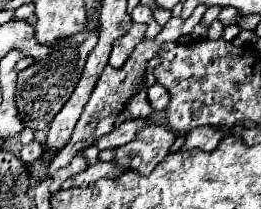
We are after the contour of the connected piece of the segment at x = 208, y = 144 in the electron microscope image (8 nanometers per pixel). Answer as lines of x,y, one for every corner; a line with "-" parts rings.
203,126
203,128
195,128
191,130
187,136
185,136
185,150
193,150
193,148
199,148
199,150
205,150
205,152
211,152
219,146
219,142
223,140
225,136
225,130
221,128
215,128
215,126

